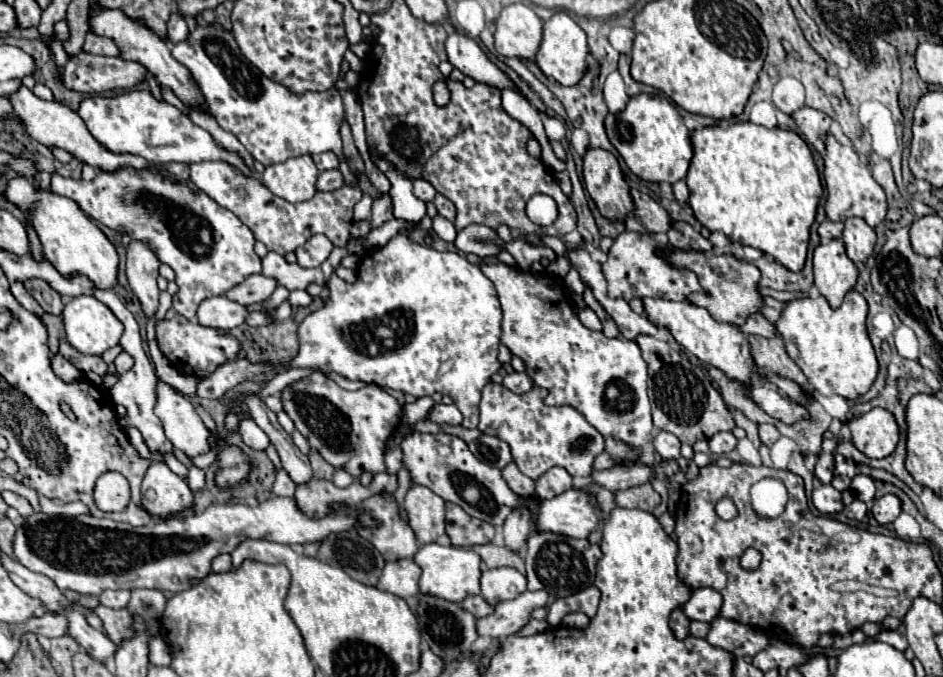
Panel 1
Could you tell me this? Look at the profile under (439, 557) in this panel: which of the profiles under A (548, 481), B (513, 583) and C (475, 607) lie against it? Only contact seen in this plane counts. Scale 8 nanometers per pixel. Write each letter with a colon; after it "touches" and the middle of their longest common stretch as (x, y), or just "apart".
A: apart
B: touches (480, 582)
C: touches (469, 596)

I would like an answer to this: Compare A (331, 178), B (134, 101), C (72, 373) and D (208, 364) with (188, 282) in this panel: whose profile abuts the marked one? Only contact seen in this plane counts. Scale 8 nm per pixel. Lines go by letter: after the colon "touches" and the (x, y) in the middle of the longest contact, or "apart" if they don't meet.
A: apart
B: touches (175, 162)
C: apart
D: touches (185, 317)

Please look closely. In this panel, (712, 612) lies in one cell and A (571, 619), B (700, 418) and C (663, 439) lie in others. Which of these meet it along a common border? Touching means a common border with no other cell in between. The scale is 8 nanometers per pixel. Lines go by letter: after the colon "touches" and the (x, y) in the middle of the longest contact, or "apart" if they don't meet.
A: apart
B: apart
C: apart

